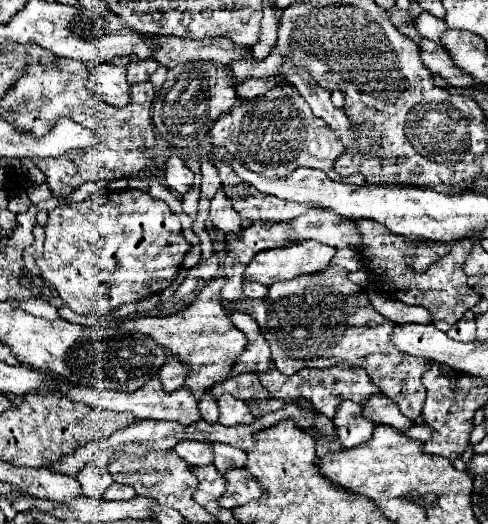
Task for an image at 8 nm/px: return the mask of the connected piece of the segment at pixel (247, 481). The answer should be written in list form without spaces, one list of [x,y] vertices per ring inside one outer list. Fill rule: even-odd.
[[[239,468],[239,470],[229,470],[223,474],[227,488],[225,488],[225,498],[233,504],[245,504],[261,496],[261,484],[255,484],[255,478]]]

